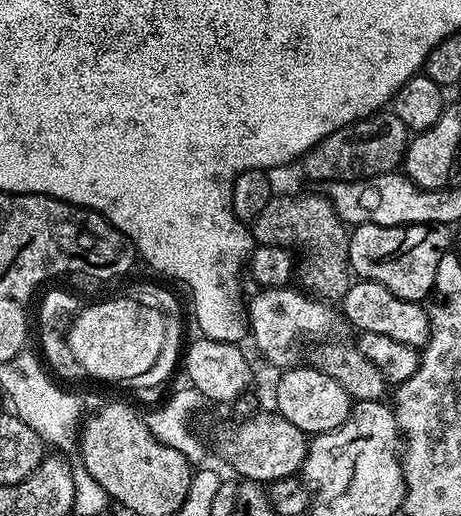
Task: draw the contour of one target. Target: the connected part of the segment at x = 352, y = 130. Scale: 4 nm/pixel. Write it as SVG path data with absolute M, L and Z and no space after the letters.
M377 112L330 132L330 136L305 152L302 159L304 174L321 184L333 180L357 182L363 178L377 178L379 174L390 174L403 163L409 141L410 131L398 116L391 112Z

